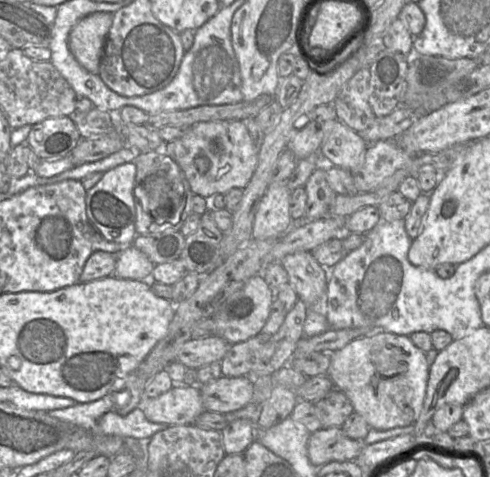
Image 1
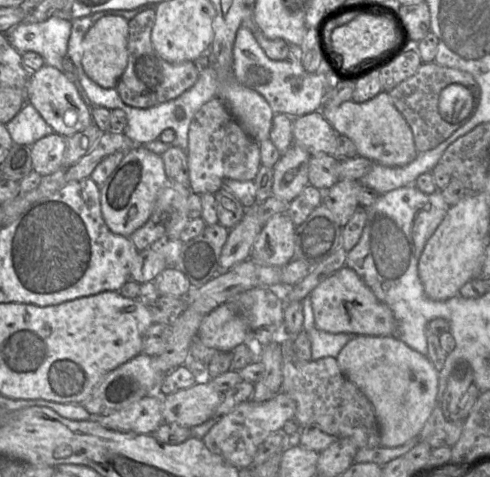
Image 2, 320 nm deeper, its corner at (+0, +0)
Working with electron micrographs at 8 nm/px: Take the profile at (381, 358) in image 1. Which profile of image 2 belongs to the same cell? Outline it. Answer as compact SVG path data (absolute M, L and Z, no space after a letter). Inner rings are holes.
M355 336L336 357L342 373L368 398L374 409L381 435L381 447L395 448L418 438L437 404L439 372L427 356L413 350L397 336Z

